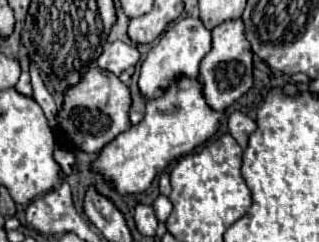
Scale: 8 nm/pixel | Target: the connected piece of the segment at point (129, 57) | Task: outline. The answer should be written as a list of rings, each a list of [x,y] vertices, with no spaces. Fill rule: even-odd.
[[[114,41],[104,47],[102,55],[98,57],[98,67],[106,69],[114,75],[120,75],[128,67],[134,67],[138,61],[140,61],[140,53],[138,53],[136,45],[128,45],[124,41]]]

